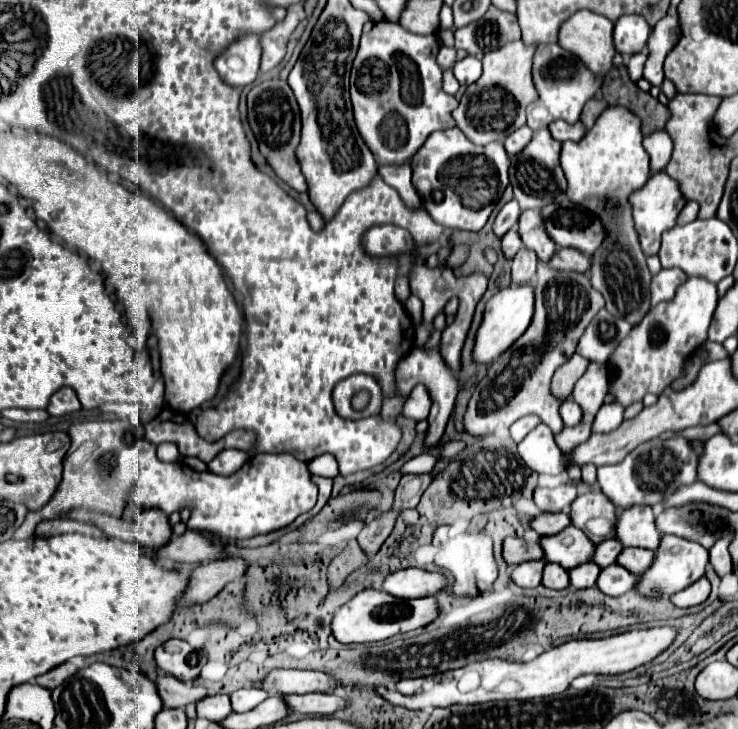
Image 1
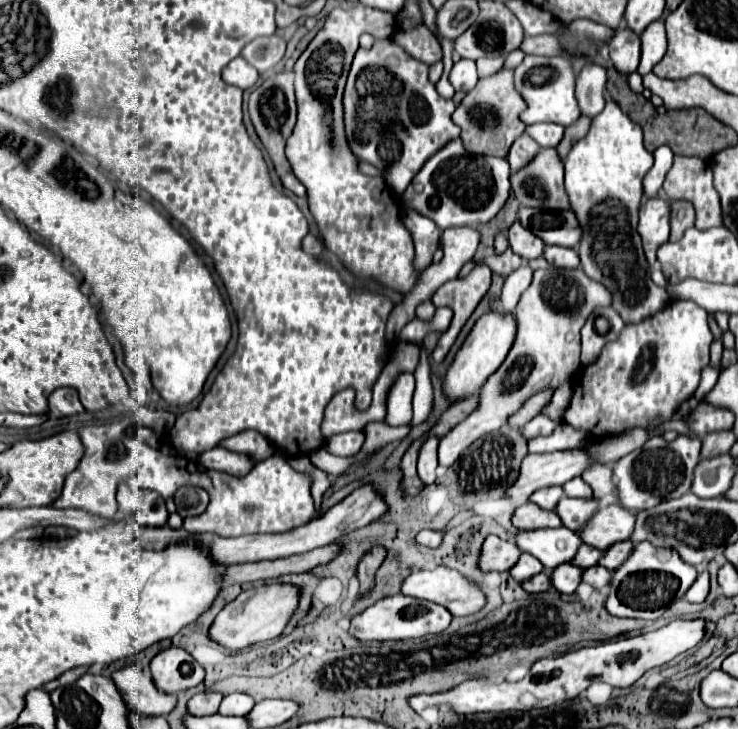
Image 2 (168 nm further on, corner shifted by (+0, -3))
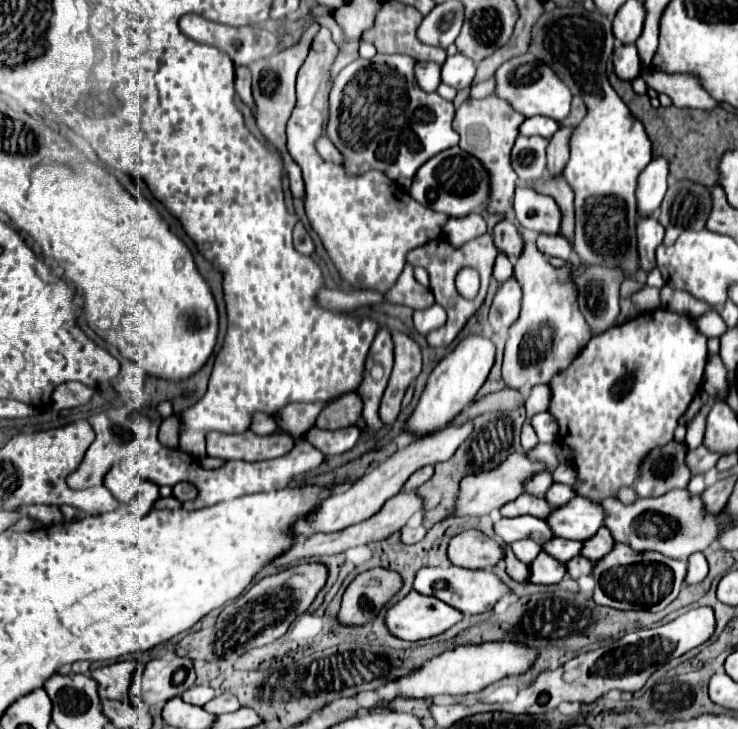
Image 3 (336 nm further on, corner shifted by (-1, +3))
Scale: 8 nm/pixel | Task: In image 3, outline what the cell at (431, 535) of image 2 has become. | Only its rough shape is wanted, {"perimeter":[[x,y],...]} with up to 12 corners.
{"perimeter":[[402,527],[404,543],[418,543],[424,539],[426,529],[420,527]]}

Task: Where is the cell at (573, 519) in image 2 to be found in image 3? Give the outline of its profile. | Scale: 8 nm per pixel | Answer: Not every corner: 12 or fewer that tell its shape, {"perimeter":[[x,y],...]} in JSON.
{"perimeter":[[554,483],[546,501],[562,507],[574,499],[574,491],[562,483]]}

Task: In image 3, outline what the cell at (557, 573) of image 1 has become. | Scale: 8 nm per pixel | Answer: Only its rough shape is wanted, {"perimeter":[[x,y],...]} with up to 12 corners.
{"perimeter":[[506,547],[506,573],[518,583],[528,583],[530,567]]}

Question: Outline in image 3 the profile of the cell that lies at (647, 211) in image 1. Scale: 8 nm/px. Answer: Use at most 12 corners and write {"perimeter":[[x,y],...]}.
{"perimeter":[[640,217],[640,267],[656,267],[654,251],[664,239],[656,217]]}

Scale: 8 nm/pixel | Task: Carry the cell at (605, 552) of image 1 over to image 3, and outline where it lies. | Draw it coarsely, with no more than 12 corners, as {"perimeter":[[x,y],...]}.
{"perimeter":[[560,537],[542,549],[554,559],[566,563],[582,553],[582,541]]}

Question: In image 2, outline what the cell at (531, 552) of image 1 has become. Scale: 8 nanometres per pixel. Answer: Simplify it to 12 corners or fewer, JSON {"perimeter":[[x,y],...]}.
{"perimeter":[[487,535],[481,571],[509,571],[521,551],[515,543]]}

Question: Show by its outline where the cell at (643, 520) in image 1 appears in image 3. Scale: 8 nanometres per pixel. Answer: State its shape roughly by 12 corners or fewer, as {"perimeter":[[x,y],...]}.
{"perimeter":[[586,497],[554,509],[546,523],[556,537],[586,541],[606,511]]}

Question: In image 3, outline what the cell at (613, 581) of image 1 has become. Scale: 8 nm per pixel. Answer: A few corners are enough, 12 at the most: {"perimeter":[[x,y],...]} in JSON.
{"perimeter":[[578,555],[566,563],[568,575],[578,579],[590,575],[594,563]]}

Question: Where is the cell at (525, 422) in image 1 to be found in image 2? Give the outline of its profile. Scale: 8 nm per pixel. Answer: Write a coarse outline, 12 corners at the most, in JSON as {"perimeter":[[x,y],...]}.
{"perimeter":[[539,413],[525,427],[527,439],[551,435],[559,421]]}

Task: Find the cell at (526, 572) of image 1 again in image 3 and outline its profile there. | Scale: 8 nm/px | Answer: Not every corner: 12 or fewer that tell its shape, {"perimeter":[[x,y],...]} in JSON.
{"perimeter":[[530,539],[514,541],[512,547],[522,563],[530,565],[542,551]]}

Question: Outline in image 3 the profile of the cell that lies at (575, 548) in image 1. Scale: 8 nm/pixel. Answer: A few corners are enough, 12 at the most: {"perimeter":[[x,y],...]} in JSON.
{"perimeter":[[538,517],[500,519],[496,535],[510,545],[532,539],[538,545],[554,531]]}

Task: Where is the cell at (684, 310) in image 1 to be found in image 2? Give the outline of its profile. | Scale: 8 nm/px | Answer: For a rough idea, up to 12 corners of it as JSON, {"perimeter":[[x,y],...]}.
{"perimeter":[[707,311],[625,325],[573,375],[563,421],[659,429],[699,387]]}

